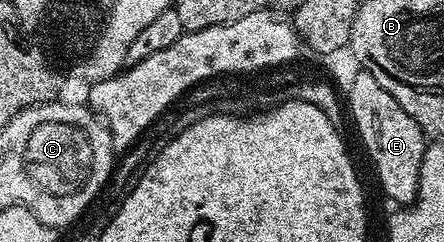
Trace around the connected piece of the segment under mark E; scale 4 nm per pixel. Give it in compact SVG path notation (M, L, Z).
M363 70L354 78L346 88L348 94L348 108L352 111L352 120L356 123L356 132L376 167L376 180L380 188L392 200L397 200L397 205L407 206L416 198L420 189L420 171L422 158L426 147L424 131L394 102L386 90L374 78L374 74Z

